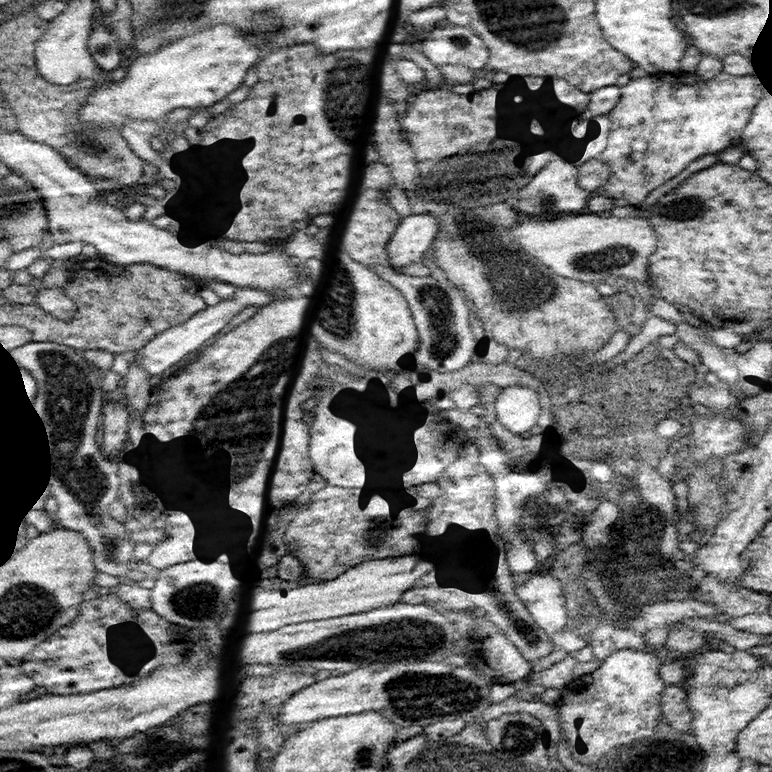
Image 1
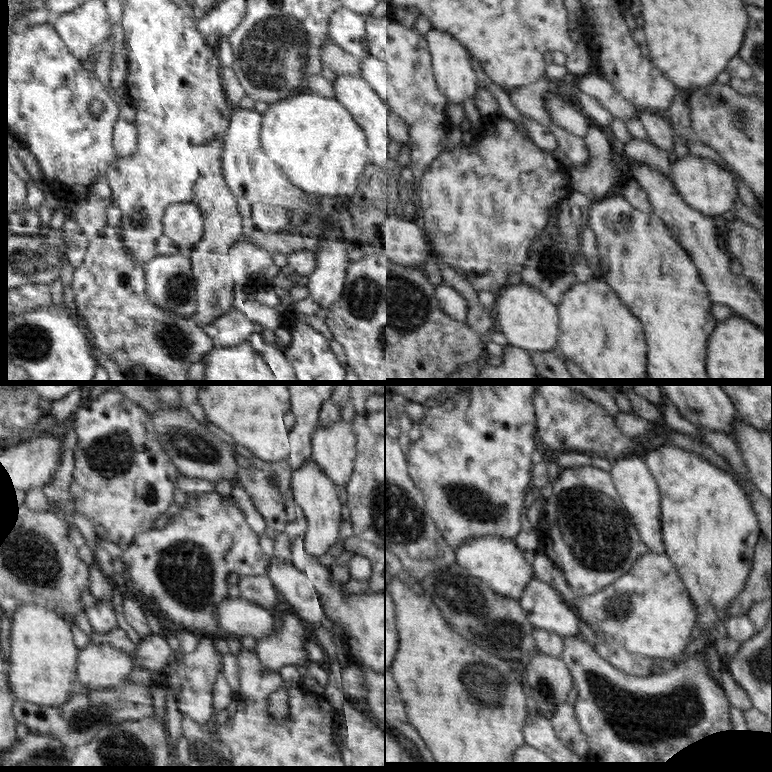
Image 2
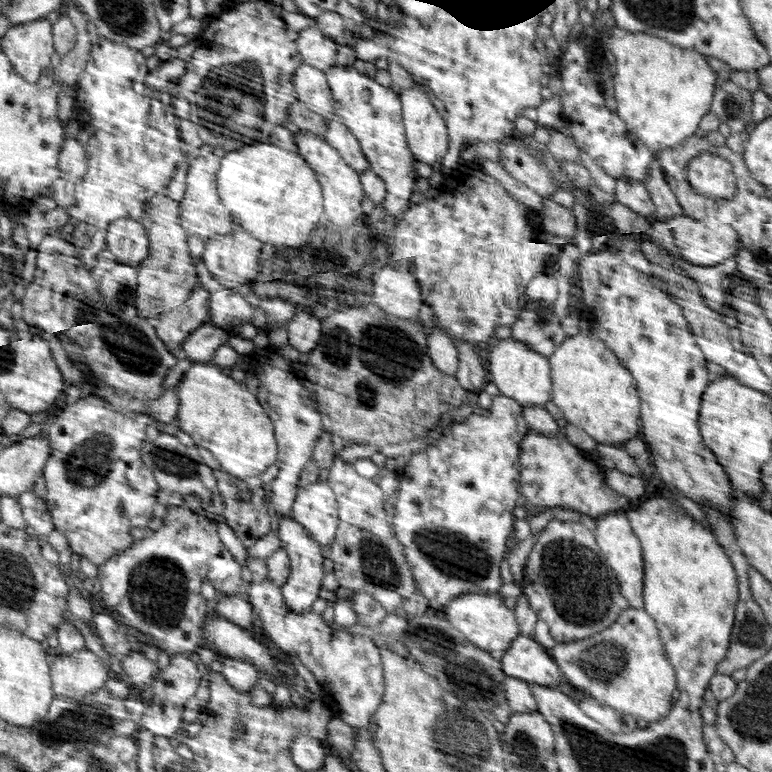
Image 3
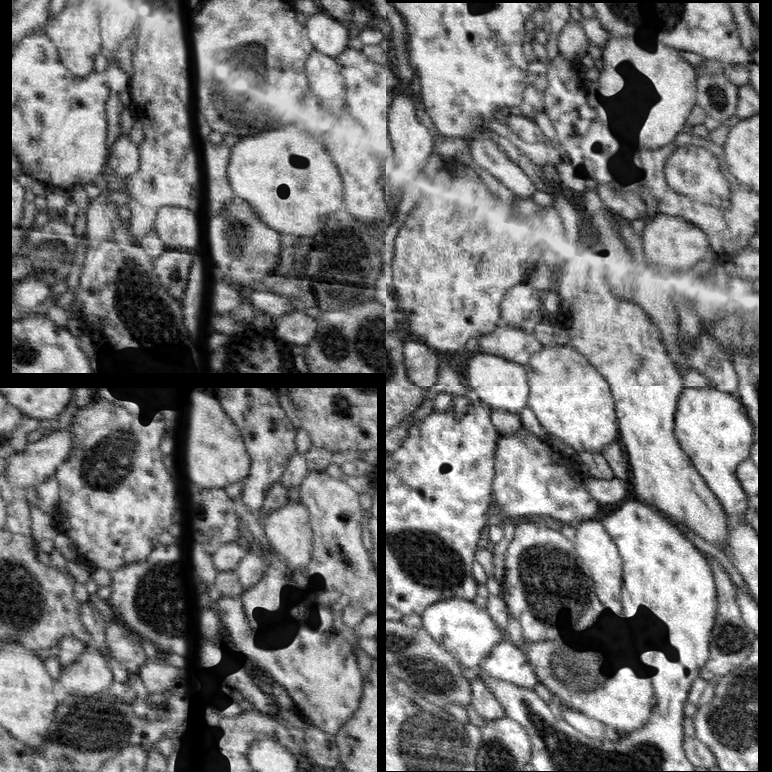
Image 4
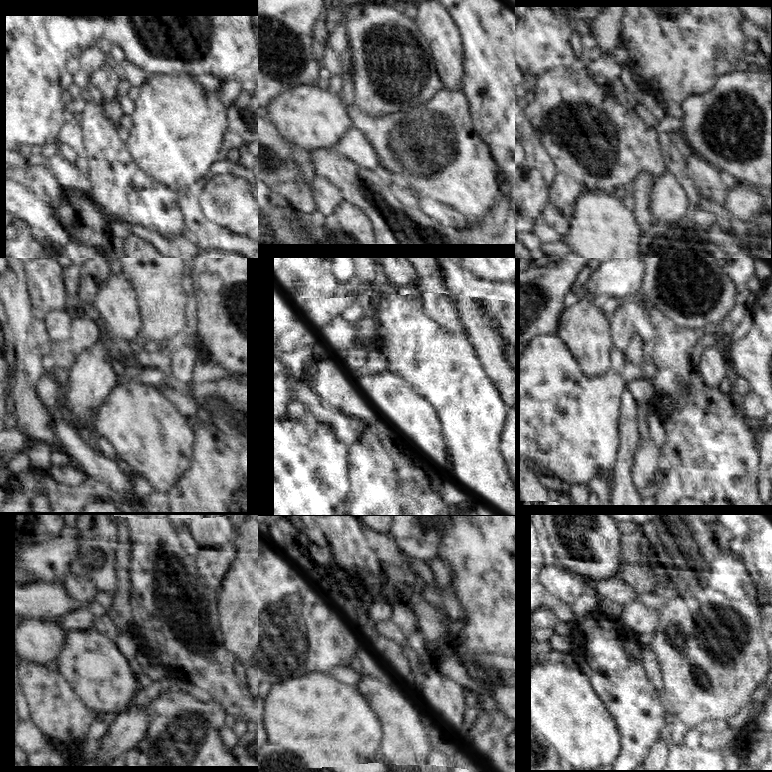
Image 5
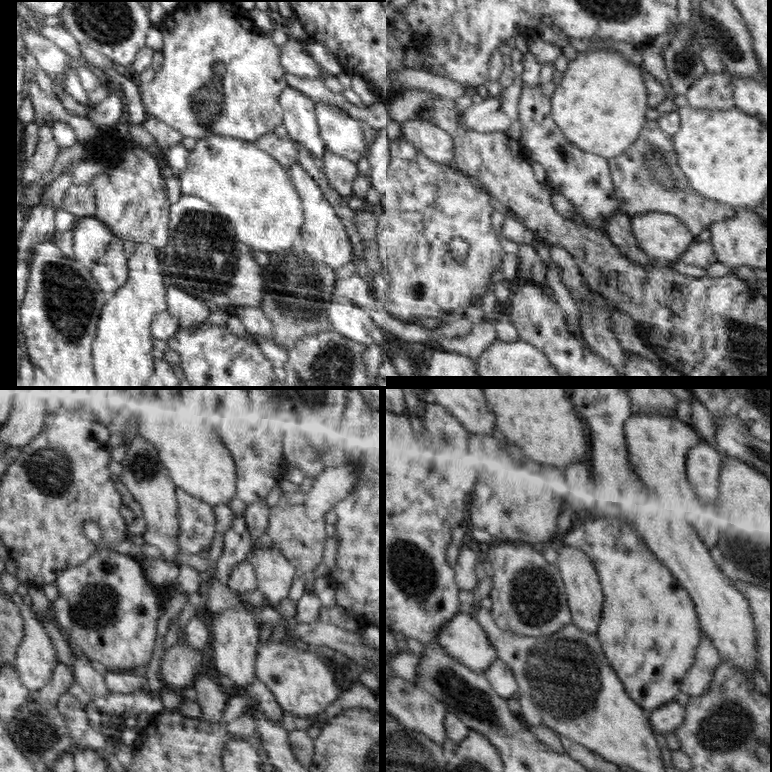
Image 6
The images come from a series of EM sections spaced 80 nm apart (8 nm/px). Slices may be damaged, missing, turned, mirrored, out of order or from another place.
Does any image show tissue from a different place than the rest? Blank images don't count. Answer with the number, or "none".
1

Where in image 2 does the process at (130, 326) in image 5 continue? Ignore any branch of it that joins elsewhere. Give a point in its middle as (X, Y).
(334, 447)

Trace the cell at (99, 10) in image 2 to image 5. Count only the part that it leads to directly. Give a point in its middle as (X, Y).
(588, 332)

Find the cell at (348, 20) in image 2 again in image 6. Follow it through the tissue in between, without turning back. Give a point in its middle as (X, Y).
(299, 118)

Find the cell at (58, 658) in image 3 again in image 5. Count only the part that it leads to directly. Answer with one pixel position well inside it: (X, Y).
(668, 203)

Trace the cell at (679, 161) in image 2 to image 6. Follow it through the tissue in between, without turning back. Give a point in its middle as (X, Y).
(663, 237)

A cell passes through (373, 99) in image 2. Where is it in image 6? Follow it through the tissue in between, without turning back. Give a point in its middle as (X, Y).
(322, 235)

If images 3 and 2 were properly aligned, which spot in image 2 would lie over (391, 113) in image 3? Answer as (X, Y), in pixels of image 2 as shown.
(418, 60)

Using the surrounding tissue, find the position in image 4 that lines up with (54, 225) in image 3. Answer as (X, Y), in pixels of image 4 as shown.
(101, 212)

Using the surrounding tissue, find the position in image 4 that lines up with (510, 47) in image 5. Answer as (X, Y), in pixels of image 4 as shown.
(672, 577)

